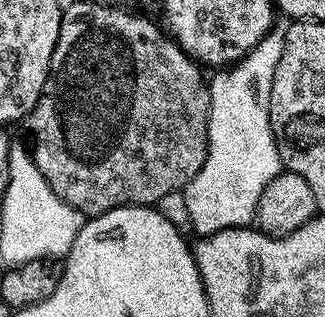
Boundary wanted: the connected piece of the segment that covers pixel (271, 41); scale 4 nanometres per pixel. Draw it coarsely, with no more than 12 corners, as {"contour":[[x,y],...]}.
{"contour":[[275,25],[209,80],[208,153],[184,189],[195,236],[255,222],[283,170]]}

